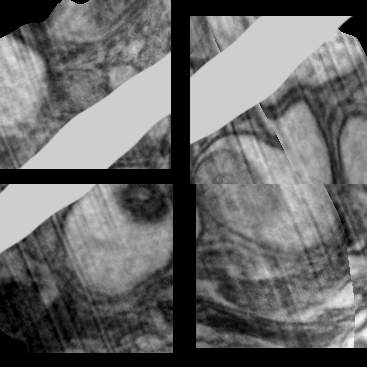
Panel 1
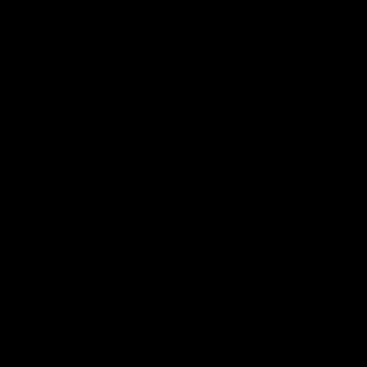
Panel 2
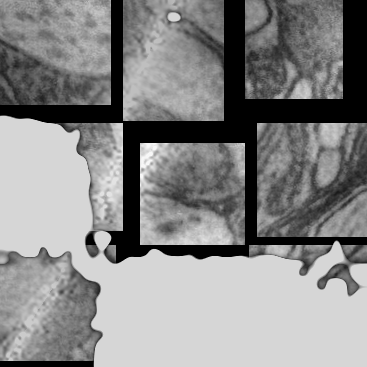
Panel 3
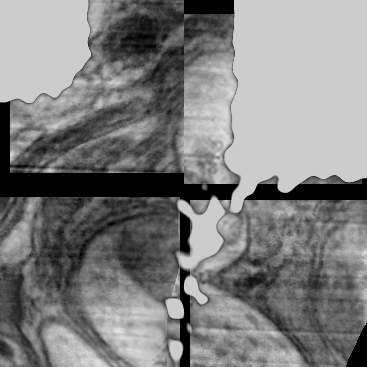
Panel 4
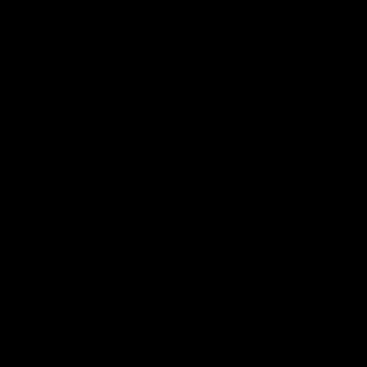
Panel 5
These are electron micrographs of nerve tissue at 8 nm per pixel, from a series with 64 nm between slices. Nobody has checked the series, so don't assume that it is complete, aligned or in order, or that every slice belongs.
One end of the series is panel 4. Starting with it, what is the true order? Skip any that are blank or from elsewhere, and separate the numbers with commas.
4, 1, 3

